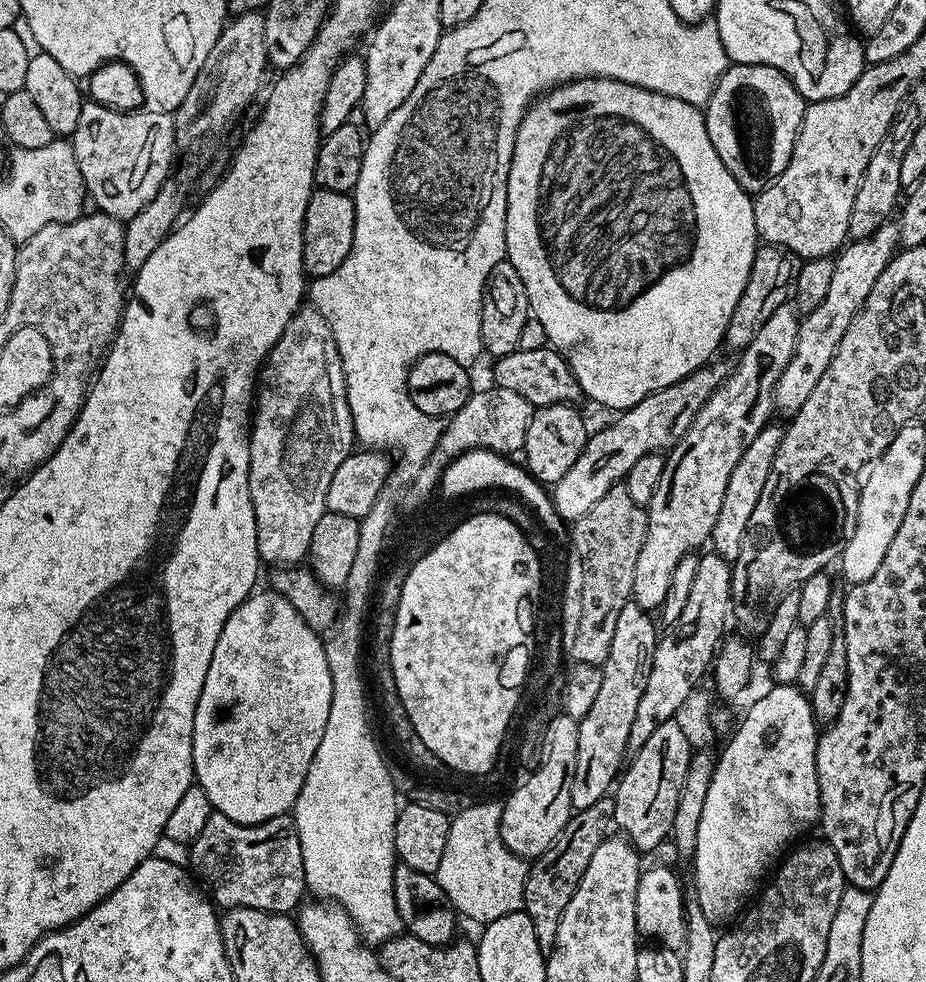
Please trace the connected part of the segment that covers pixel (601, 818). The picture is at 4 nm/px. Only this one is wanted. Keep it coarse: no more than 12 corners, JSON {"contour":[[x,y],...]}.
{"contour":[[611,795],[573,811],[531,861],[523,911],[538,946],[558,922],[616,819]]}

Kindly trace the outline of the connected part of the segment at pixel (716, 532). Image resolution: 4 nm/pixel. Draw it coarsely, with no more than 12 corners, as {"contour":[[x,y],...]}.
{"contour":[[765,424],[738,458],[711,547],[736,561],[784,428]]}

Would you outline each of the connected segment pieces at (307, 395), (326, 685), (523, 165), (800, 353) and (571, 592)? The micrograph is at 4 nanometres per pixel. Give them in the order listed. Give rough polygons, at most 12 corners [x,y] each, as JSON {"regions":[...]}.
{"regions":[[[286,322],[254,389],[260,559],[299,565],[354,451],[338,346]],[[282,593],[226,618],[192,770],[239,824],[291,813],[332,701]],[[703,111],[522,118],[506,259],[581,393],[724,344],[758,237]],[[899,223],[845,243],[776,383],[785,417],[810,398],[899,248]],[[623,483],[570,529],[562,652],[603,666],[648,513]]]}

